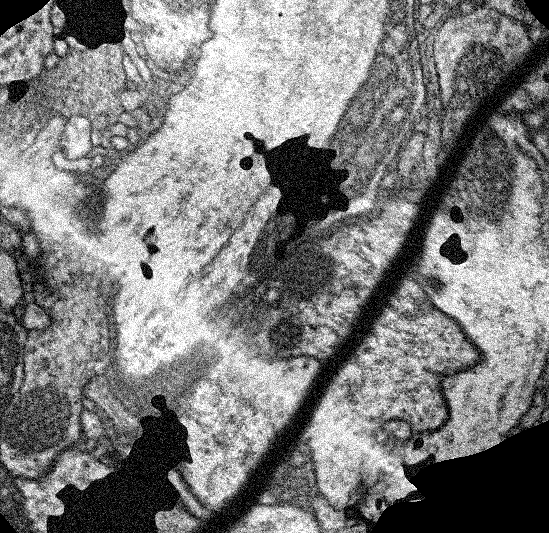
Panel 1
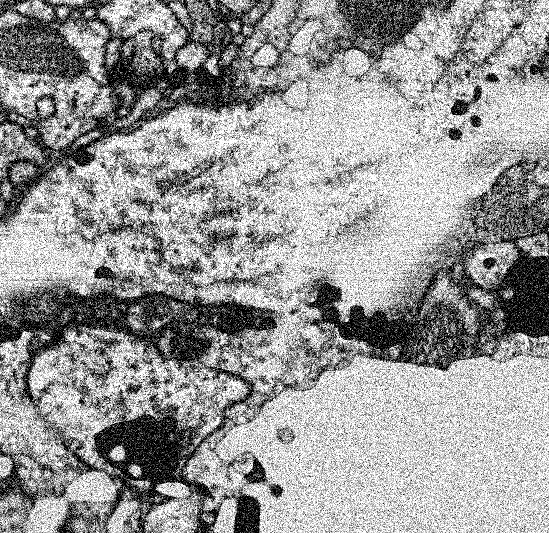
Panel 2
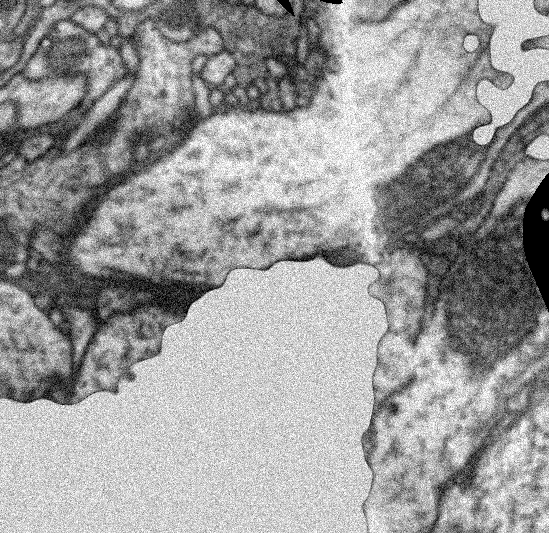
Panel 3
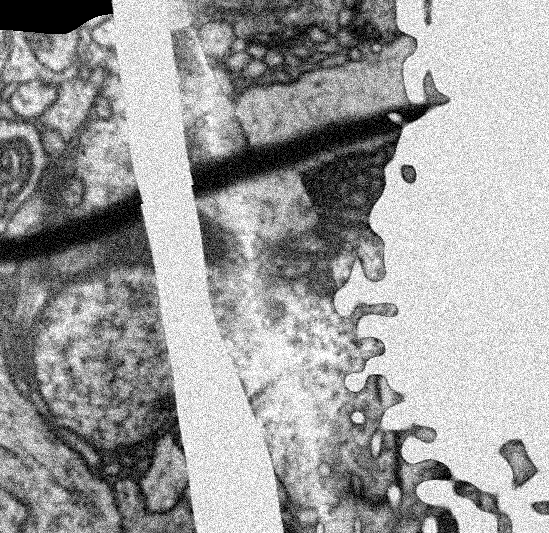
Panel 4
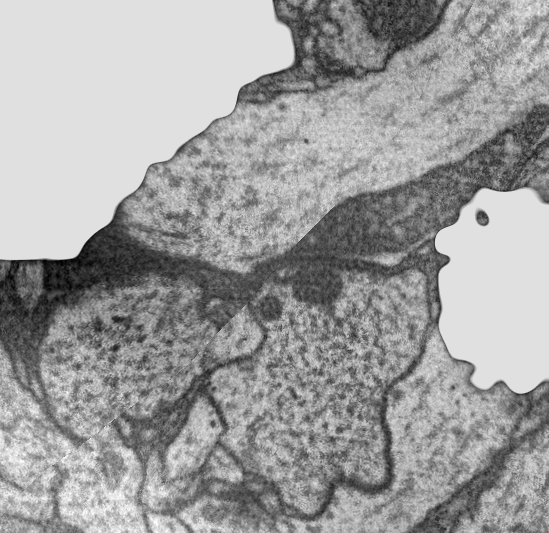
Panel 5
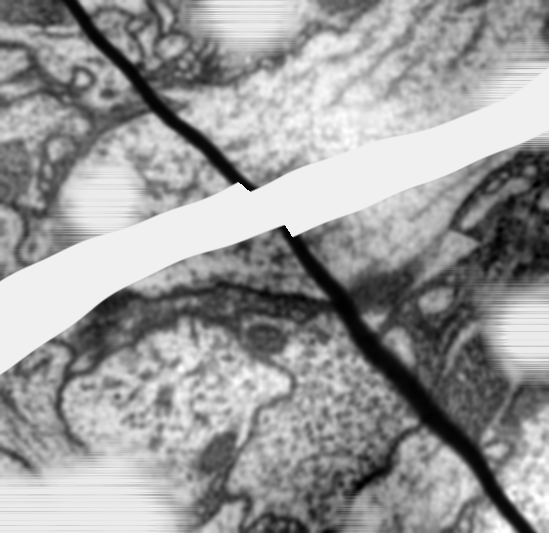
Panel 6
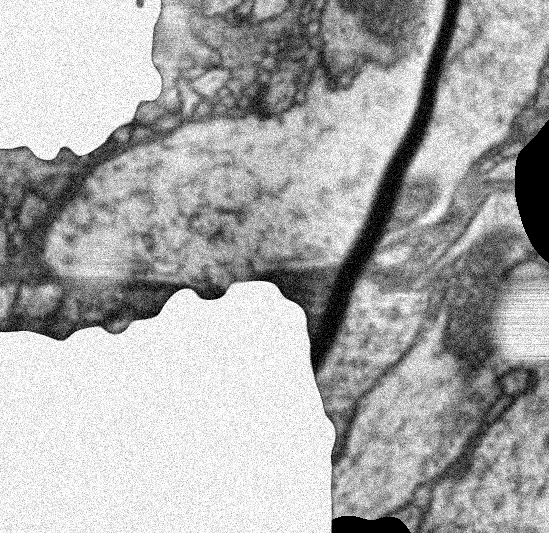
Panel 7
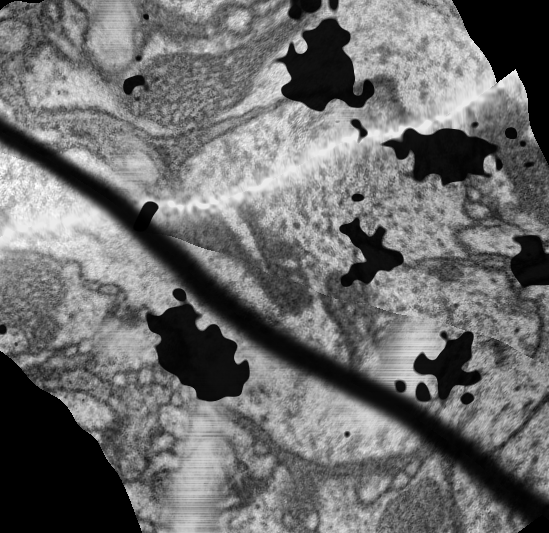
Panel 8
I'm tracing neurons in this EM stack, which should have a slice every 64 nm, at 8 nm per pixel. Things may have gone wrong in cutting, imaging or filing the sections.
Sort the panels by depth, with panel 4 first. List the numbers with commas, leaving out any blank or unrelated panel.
4, 5, 1, 3, 7, 8, 6, 2

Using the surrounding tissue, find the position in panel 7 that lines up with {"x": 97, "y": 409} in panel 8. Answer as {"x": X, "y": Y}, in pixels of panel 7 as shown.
{"x": 262, "y": 17}

